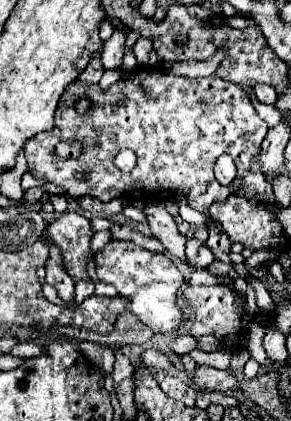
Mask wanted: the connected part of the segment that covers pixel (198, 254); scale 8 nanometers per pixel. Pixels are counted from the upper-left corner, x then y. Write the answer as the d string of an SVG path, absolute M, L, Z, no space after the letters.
M189 238L187 240L187 248L185 248L185 256L187 256L187 262L195 268L205 268L213 262L213 254L211 250L207 248L205 242L199 242L197 238Z

